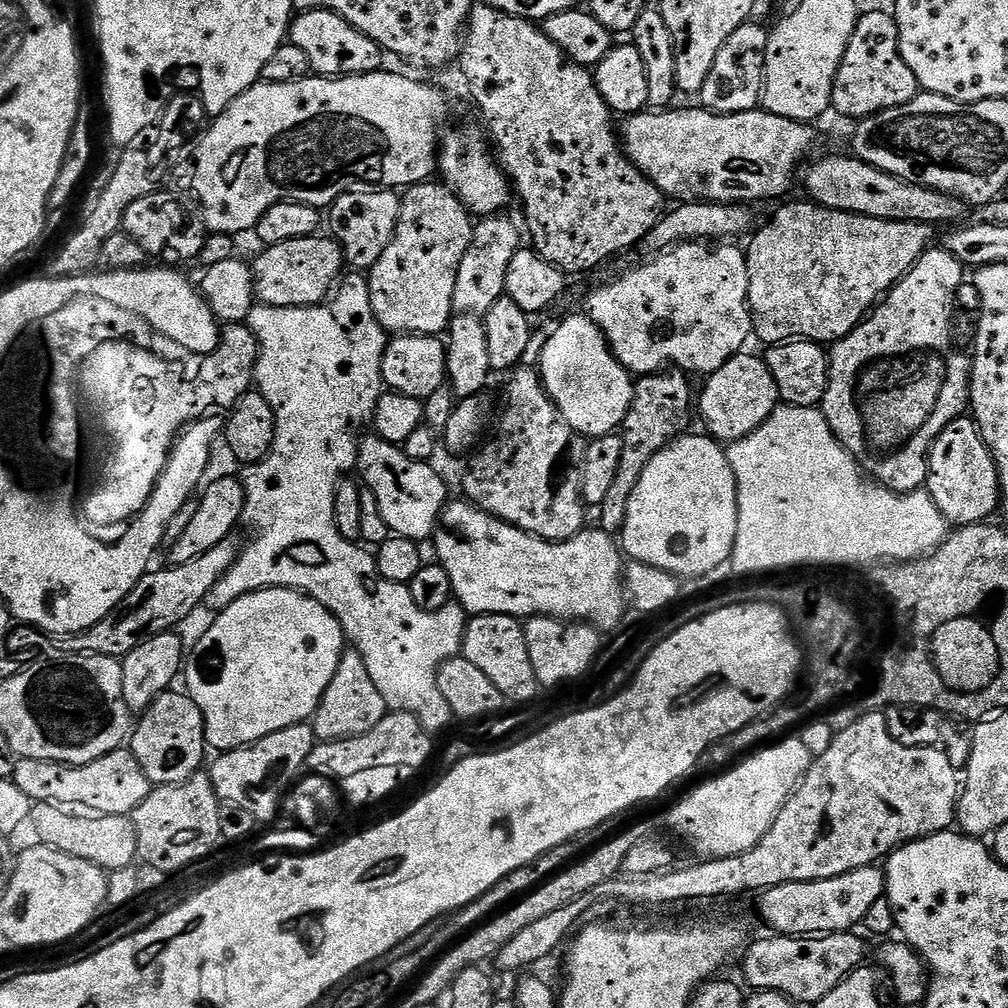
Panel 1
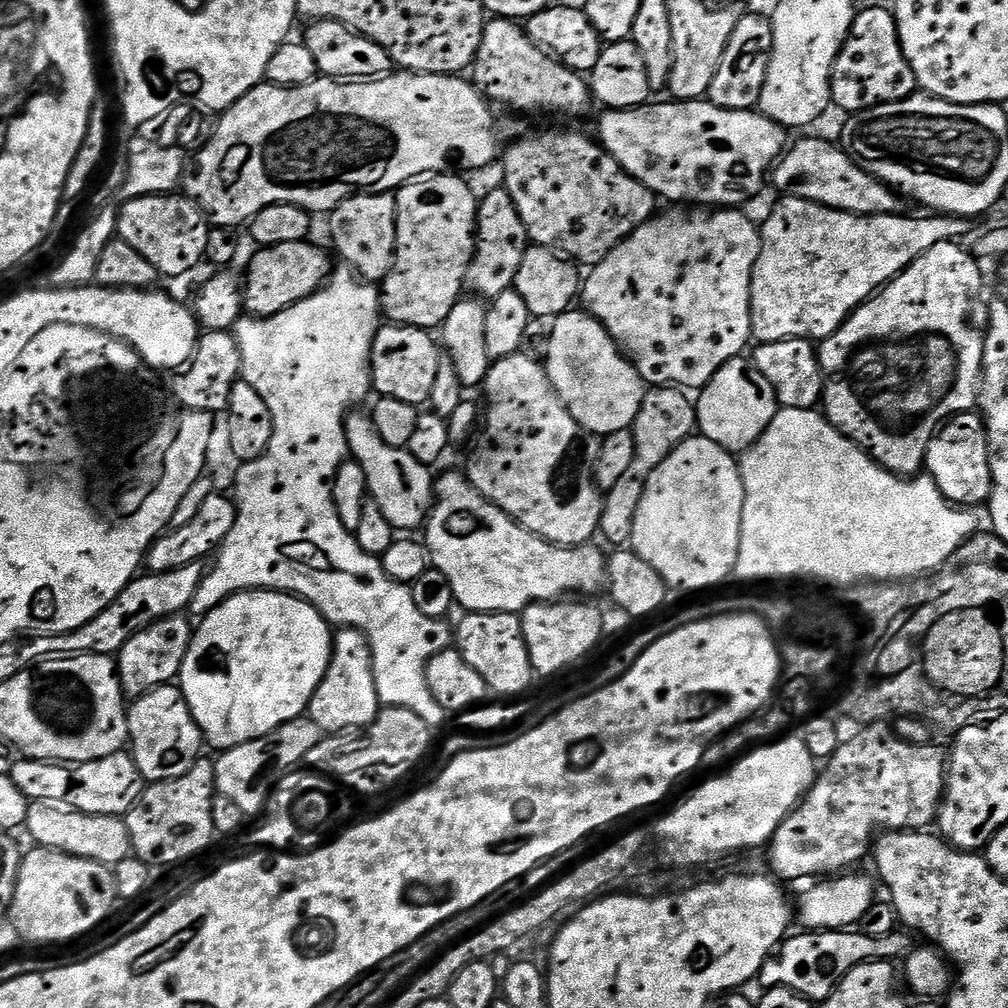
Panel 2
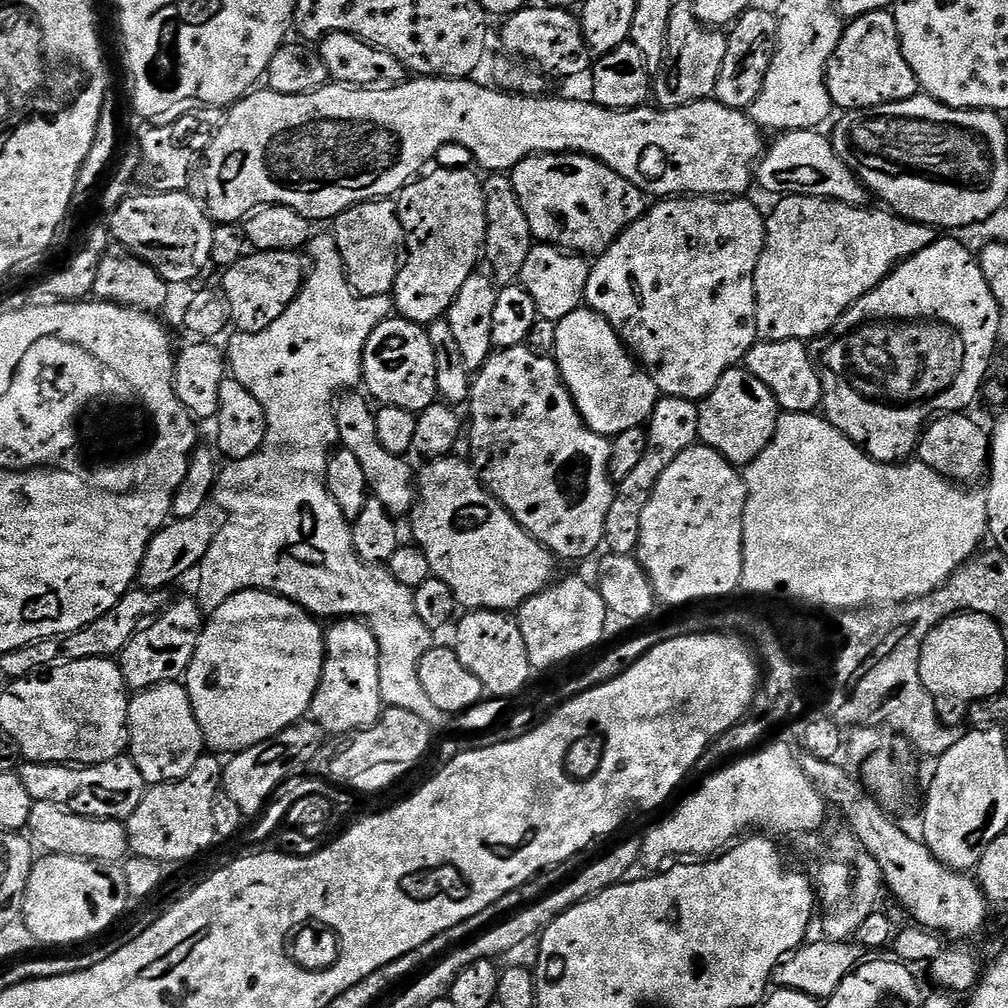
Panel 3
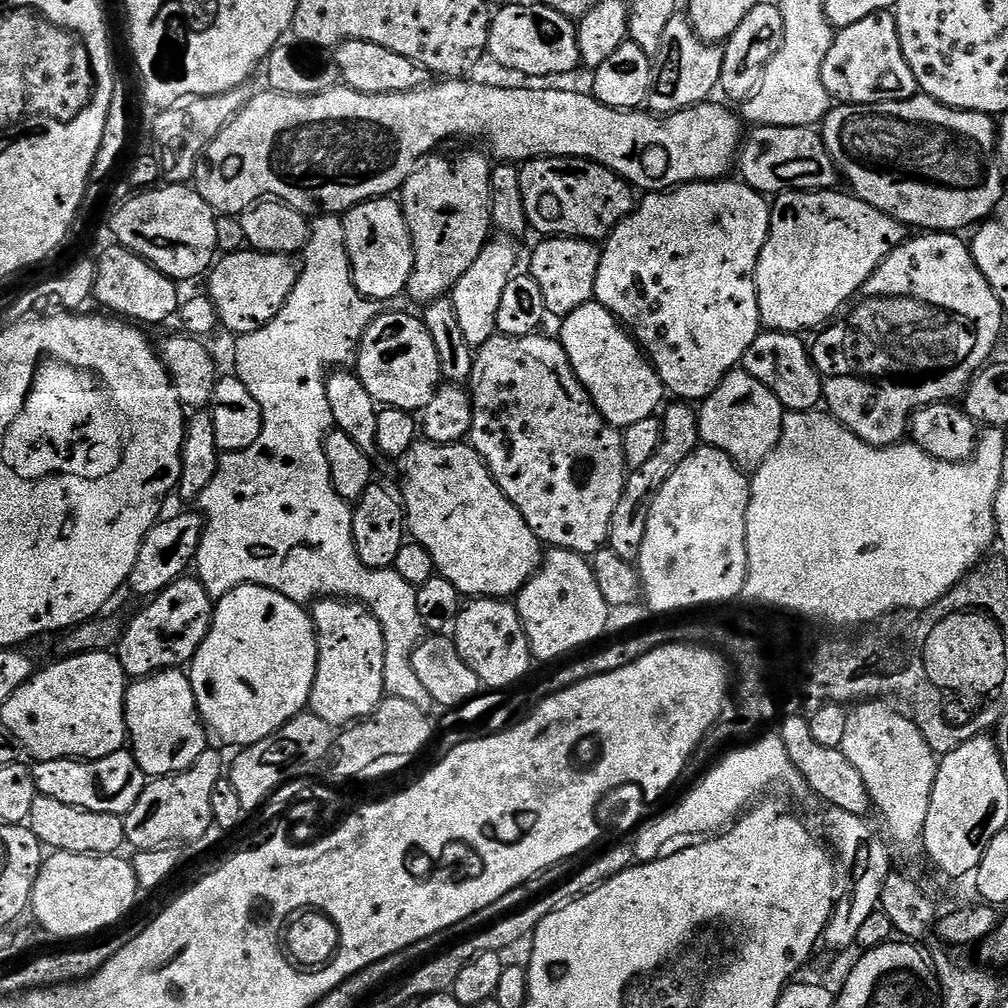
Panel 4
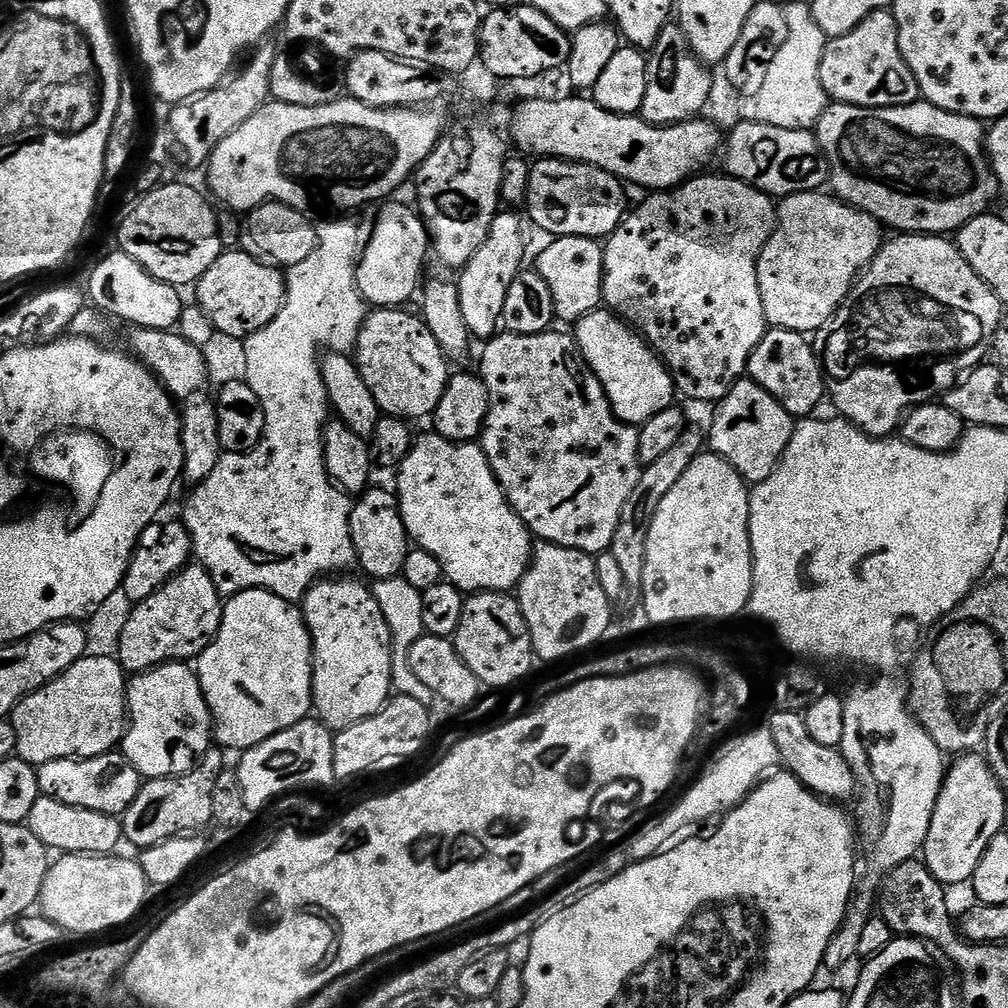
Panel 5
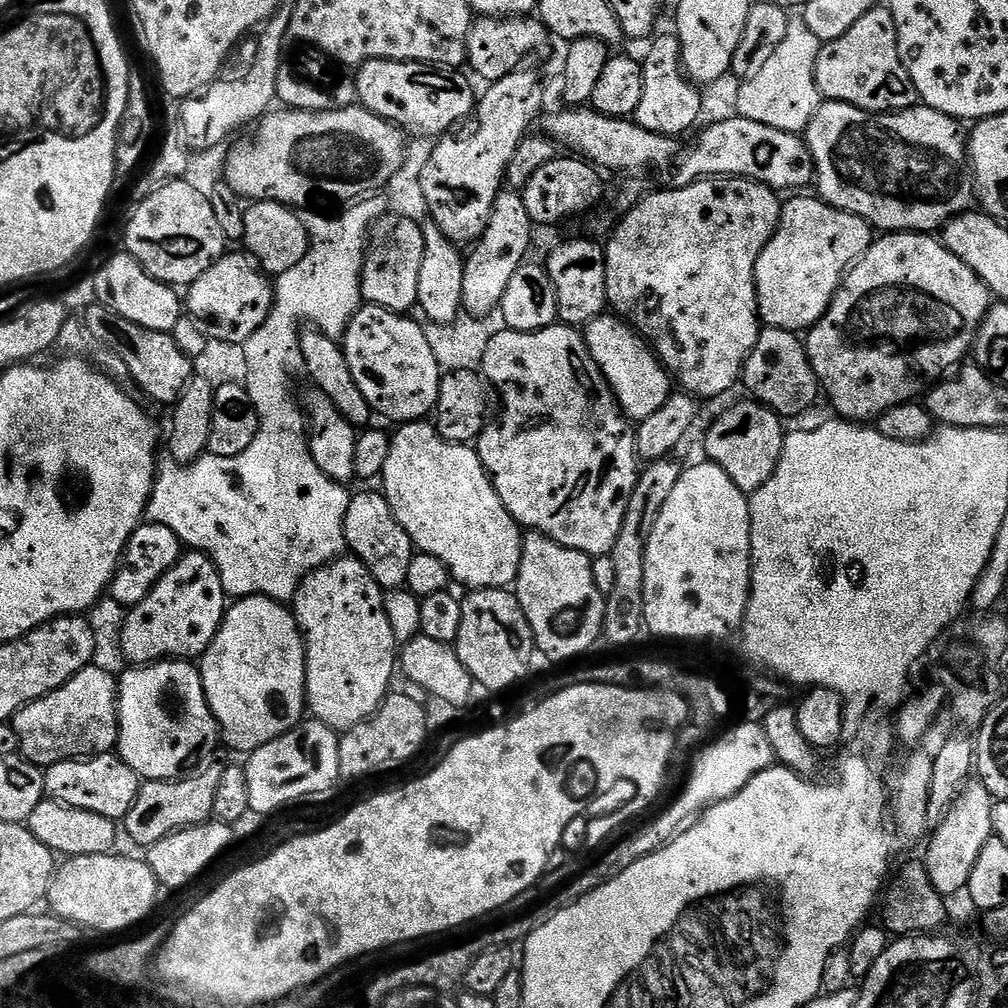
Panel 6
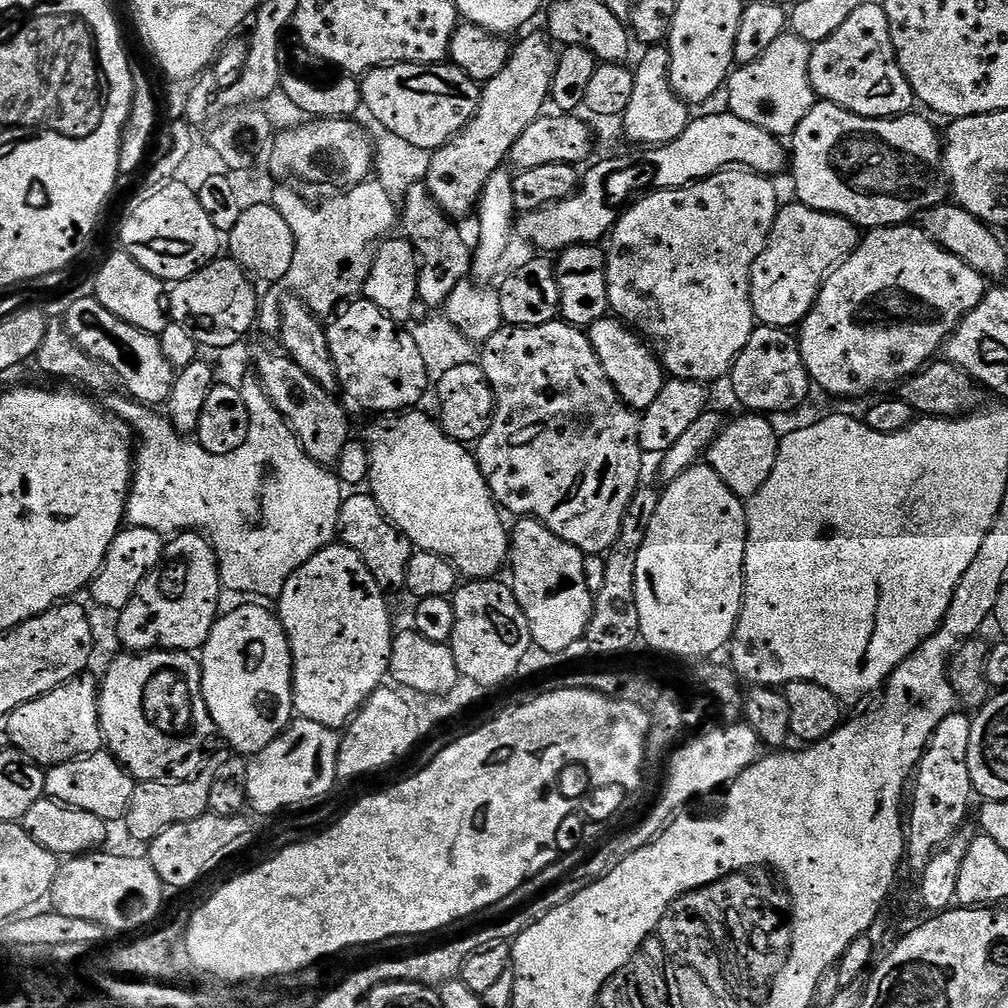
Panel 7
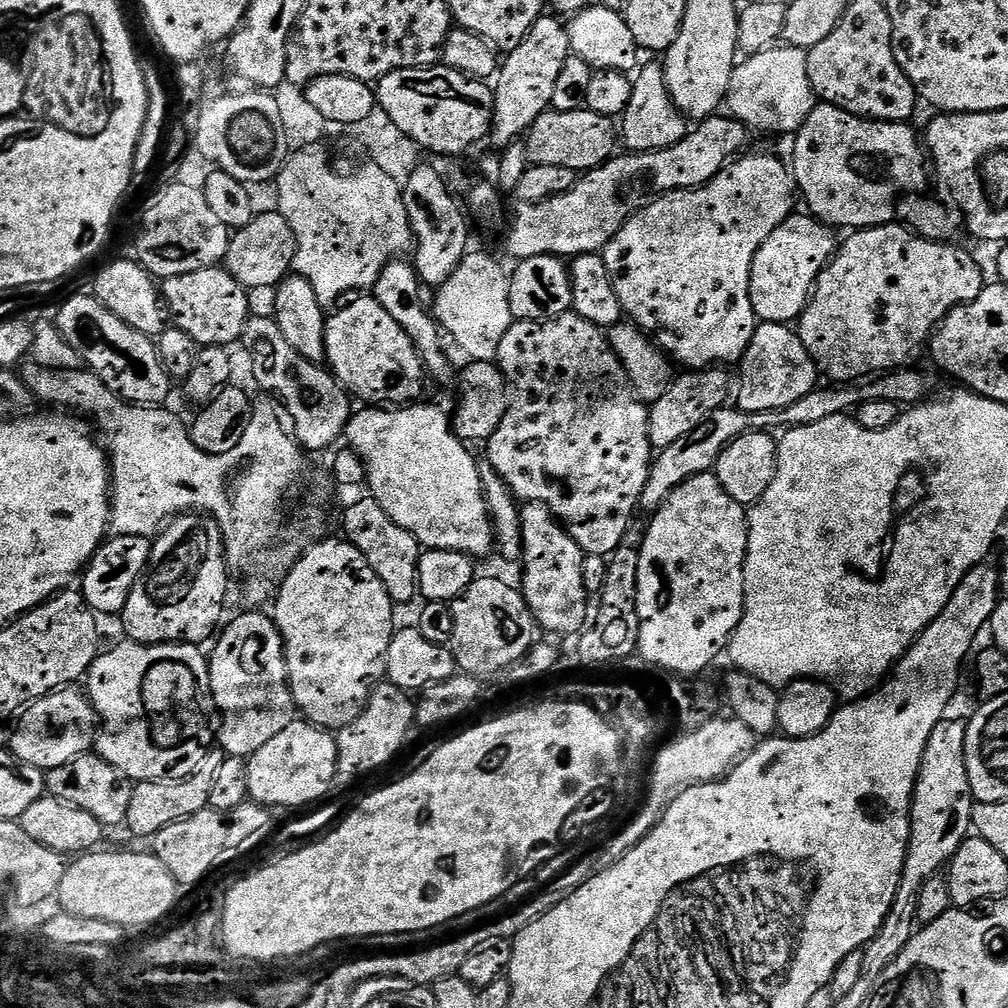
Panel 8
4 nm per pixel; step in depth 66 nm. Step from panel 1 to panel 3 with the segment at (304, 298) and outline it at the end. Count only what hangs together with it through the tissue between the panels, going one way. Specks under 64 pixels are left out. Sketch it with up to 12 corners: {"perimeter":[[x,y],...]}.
{"perimeter":[[249,251],[223,269],[232,324],[261,332],[306,279],[299,251]]}

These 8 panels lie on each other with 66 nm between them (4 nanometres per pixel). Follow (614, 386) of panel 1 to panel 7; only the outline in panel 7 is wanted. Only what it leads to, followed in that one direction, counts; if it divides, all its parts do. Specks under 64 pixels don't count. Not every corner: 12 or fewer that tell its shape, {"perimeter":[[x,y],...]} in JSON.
{"perimeter":[[614,316],[588,329],[629,407],[643,412],[666,383],[655,351]]}

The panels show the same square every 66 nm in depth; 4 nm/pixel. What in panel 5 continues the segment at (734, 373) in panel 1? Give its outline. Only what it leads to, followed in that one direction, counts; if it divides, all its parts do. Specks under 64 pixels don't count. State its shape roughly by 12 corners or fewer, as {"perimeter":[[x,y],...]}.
{"perimeter":[[741,378],[706,440],[744,479],[780,464],[794,417]]}

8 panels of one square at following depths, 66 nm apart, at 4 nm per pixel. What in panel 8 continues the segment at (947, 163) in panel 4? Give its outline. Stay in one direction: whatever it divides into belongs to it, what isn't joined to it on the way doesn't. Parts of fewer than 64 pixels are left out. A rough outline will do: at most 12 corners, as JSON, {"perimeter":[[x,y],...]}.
{"perimeter":[[817,103],[792,148],[807,211],[881,228],[929,191],[911,123]]}

